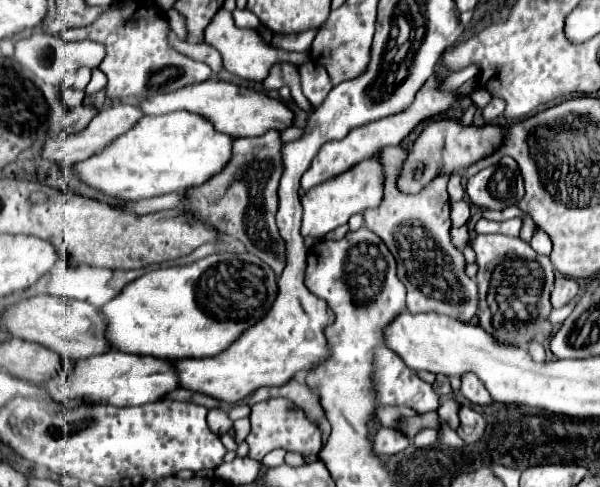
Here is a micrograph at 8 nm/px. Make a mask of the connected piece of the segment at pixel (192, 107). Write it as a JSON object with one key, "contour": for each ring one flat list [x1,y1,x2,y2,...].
{"contour":[[207,79,203,83,193,83,169,93,161,93,155,97,147,97,137,107,145,115,165,115,173,111,189,111,205,117,215,131,225,133,233,139,237,137,257,137,265,133,265,129,285,129,291,127,293,113,291,109,281,101,281,99,271,99,265,93,257,93,247,87,239,87,227,81,217,81,217,79]]}

